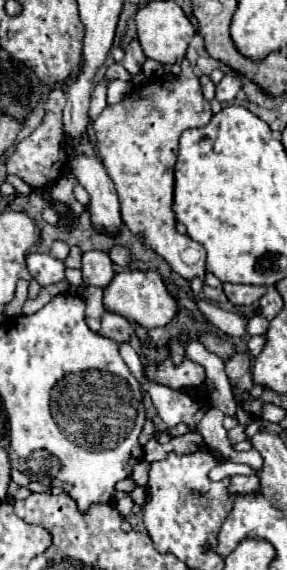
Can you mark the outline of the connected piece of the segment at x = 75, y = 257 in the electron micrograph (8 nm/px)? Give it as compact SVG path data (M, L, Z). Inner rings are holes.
M72 245L70 247L70 253L68 253L68 257L66 257L66 267L70 267L70 269L80 269L80 265L82 265L82 249L80 247L76 247L76 245Z

